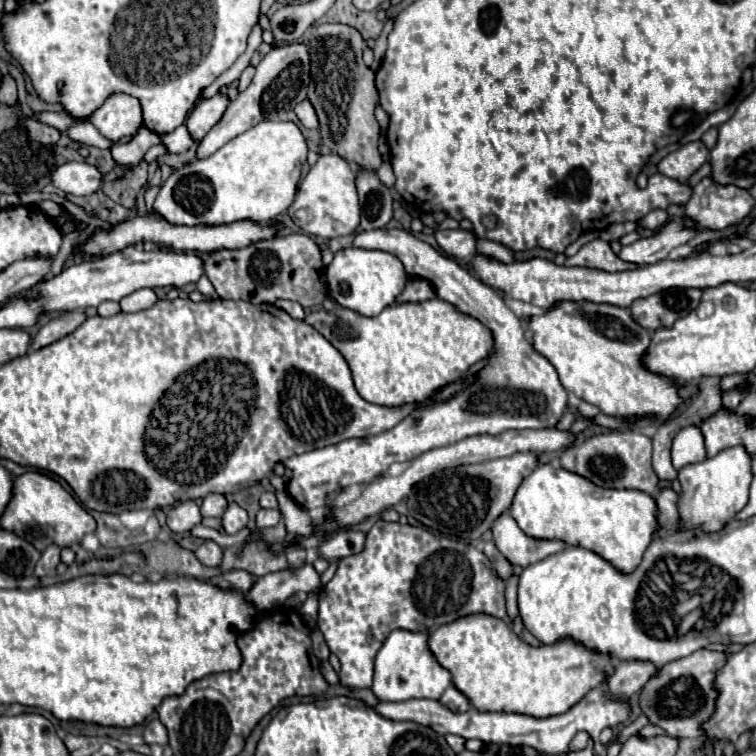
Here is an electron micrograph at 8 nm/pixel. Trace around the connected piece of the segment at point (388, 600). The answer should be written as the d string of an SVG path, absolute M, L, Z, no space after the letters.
M379 520L367 532L365 550L355 556L341 558L333 580L319 592L317 626L329 650L341 662L339 682L349 688L371 688L375 654L393 630L433 630L469 614L489 614L501 620L507 618L505 582L493 572L487 556L467 542L435 536L425 528Z

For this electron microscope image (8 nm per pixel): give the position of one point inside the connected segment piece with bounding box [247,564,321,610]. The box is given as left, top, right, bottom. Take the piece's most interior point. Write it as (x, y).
(270, 591)

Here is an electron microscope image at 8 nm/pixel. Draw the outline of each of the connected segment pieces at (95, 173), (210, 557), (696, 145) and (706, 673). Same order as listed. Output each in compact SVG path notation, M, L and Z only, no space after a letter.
M67 162L53 172L53 184L67 194L87 196L103 188L105 176L87 162Z
M205 540L205 542L201 542L201 546L195 550L195 556L197 556L203 564L207 564L207 566L215 566L215 564L219 564L219 560L221 560L221 548L219 548L215 542Z
M697 140L697 142L689 142L683 148L667 154L661 162L659 162L659 172L679 180L679 182L687 182L691 174L695 174L709 158L709 150L707 146Z
M697 650L691 656L665 664L659 672L655 672L639 694L639 708L649 718L649 724L655 724L665 730L671 738L699 738L699 724L711 716L715 710L715 688L713 678L715 672L723 666L725 654L723 652L709 652Z

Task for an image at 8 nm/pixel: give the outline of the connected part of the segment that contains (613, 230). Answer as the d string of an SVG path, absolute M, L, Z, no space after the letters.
M634 222L616 223L600 231L600 238L606 242L619 240L622 236L635 231L637 224Z

